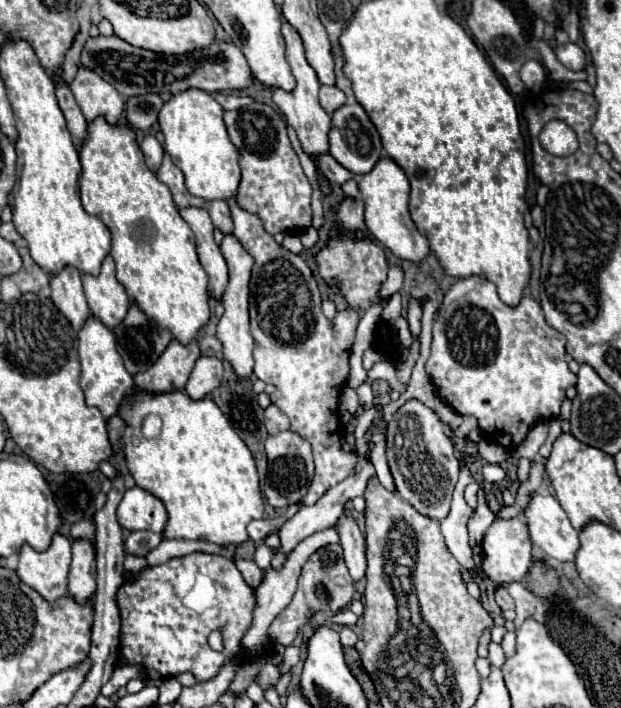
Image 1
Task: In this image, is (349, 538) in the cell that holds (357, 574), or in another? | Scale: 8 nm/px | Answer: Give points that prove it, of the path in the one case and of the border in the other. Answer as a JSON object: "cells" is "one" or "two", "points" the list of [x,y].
{"cells":"one","points":[[352,564]]}

